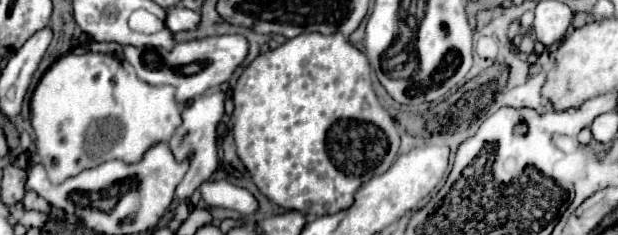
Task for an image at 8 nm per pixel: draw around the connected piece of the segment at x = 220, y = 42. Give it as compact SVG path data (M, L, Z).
M217 35L175 43L171 51L163 47L123 47L125 59L135 67L137 77L149 85L173 85L175 99L185 103L203 95L209 87L217 87L233 75L247 55L247 41L243 35Z

